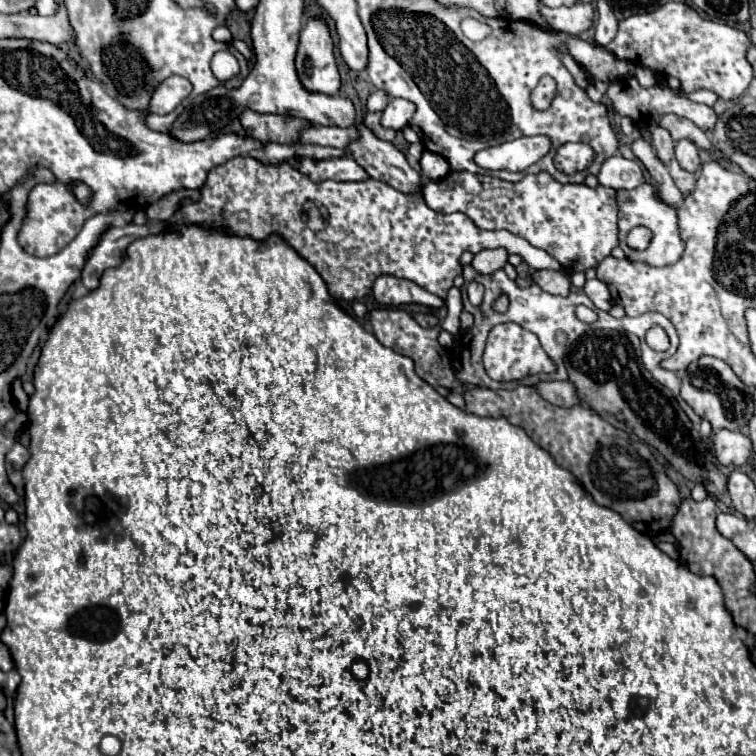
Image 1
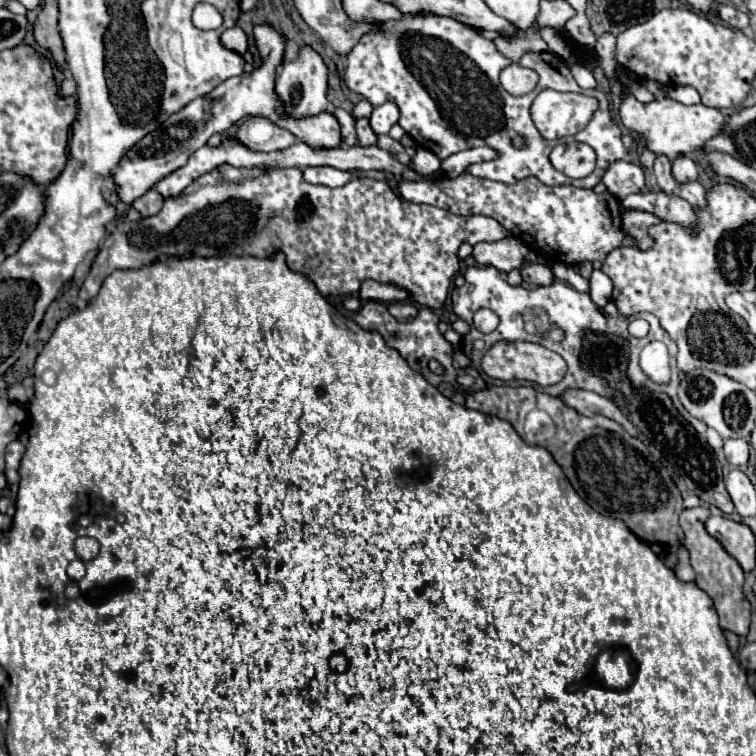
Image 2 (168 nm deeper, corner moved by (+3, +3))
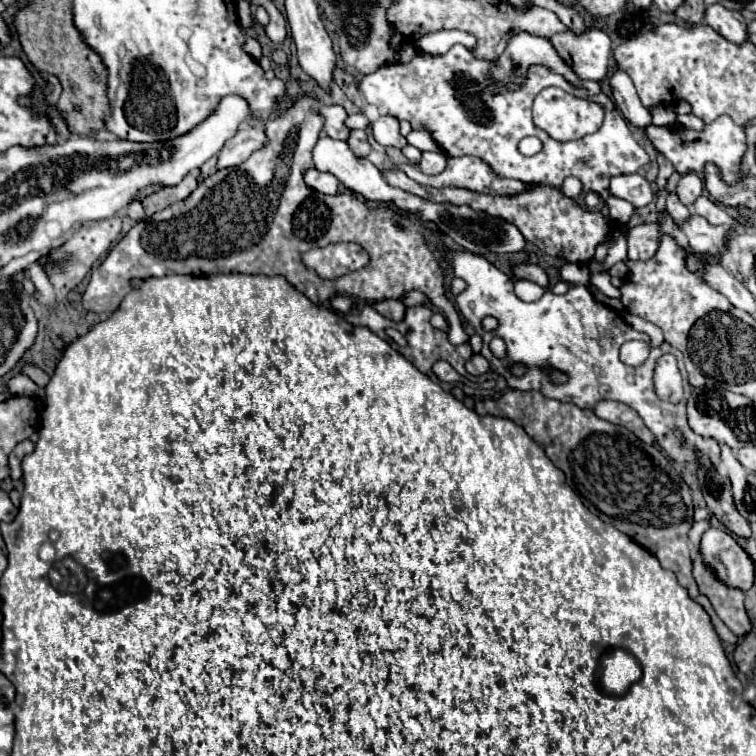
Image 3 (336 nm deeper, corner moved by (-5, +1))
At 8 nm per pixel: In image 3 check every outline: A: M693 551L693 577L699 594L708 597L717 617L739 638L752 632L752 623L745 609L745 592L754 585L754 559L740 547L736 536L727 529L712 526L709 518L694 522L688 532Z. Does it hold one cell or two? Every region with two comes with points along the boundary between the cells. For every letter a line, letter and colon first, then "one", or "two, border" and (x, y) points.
A: two, border (711, 526), (701, 535), (698, 551), (720, 580), (744, 592)

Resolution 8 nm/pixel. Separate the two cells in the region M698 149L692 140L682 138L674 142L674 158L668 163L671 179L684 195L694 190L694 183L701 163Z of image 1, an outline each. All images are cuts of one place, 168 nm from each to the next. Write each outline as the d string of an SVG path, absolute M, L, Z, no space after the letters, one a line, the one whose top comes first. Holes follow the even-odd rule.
M687 138L674 142L674 157L688 172L697 174L700 171L702 162L700 162L699 153L701 151L692 140Z
M675 157L670 159L668 170L671 179L673 179L673 182L675 182L681 193L687 195L690 194L690 191L694 190L694 183L696 182L697 174L684 170L684 167L680 166L680 162L677 161Z

